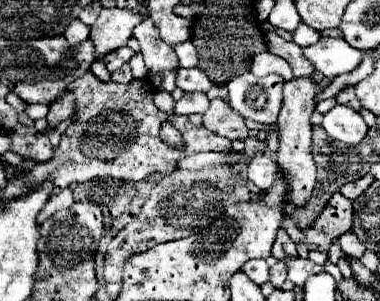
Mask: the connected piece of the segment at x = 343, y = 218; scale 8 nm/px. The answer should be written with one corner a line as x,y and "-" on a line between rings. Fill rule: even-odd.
335,192
329,204
323,208
321,216
315,220
311,228
305,230
305,236
311,244
317,244
321,252
327,250
327,242
331,238
339,238
343,232
349,232
353,226
353,202
343,194

